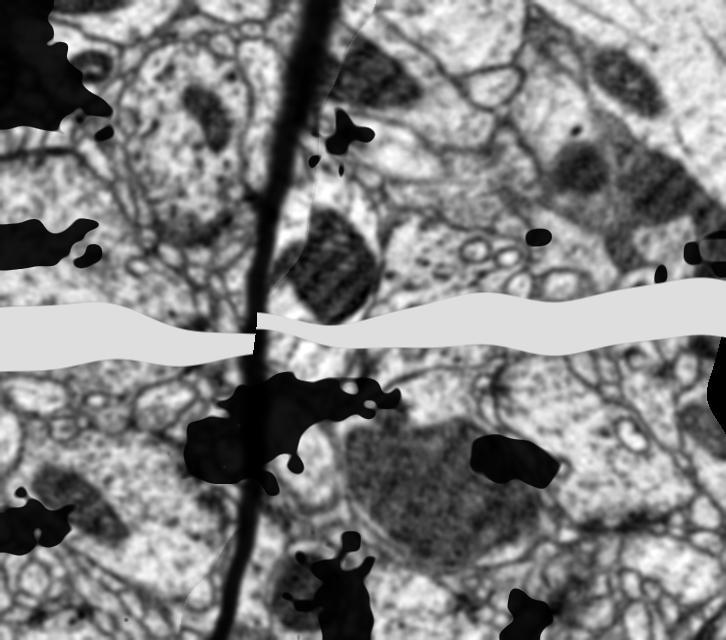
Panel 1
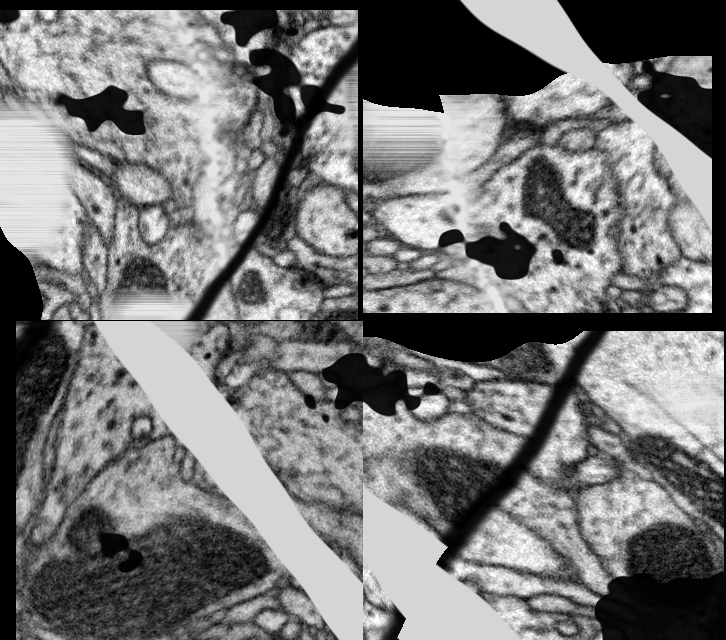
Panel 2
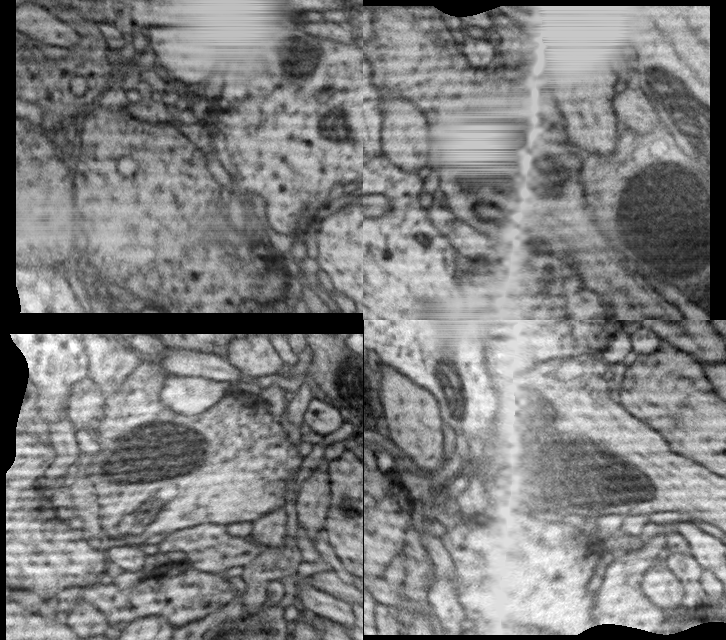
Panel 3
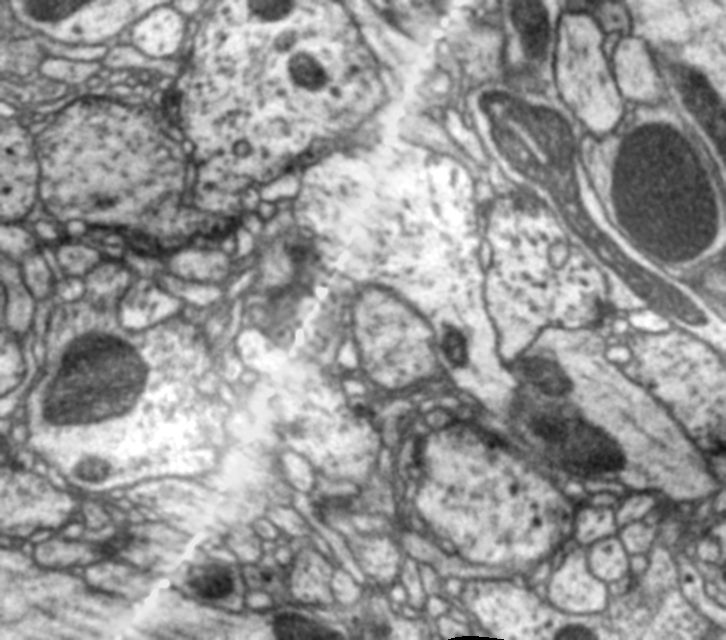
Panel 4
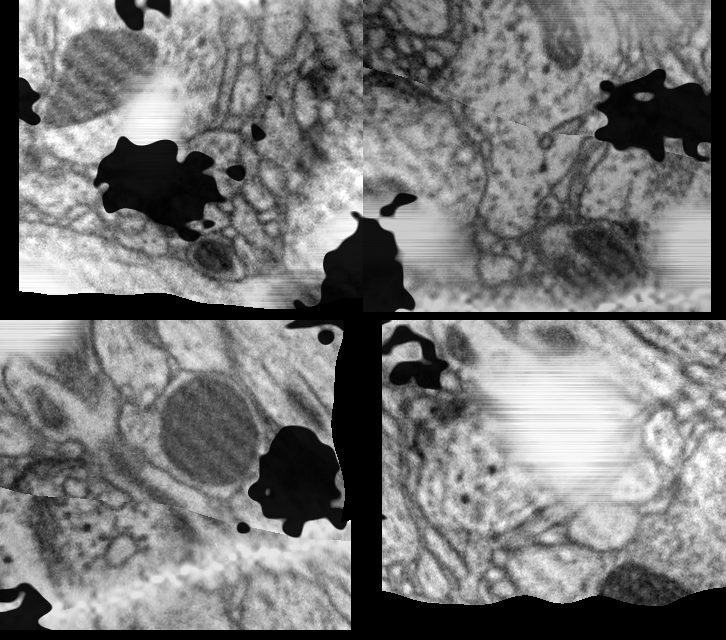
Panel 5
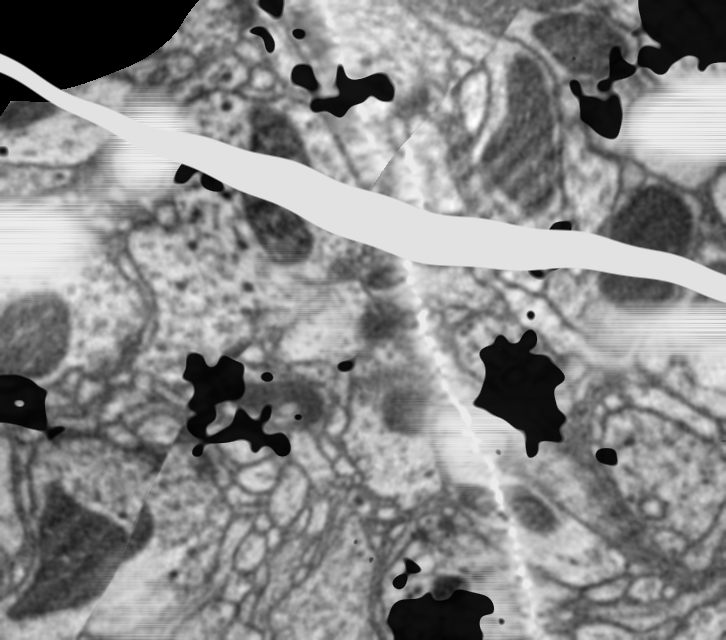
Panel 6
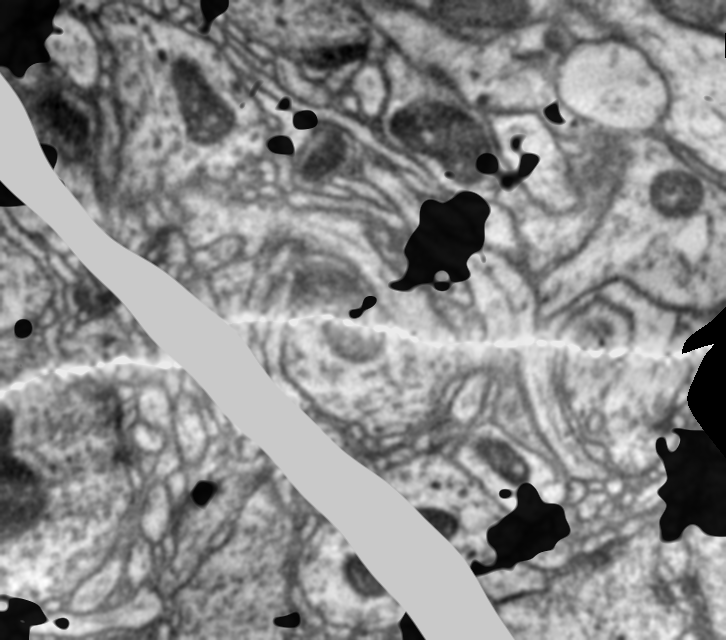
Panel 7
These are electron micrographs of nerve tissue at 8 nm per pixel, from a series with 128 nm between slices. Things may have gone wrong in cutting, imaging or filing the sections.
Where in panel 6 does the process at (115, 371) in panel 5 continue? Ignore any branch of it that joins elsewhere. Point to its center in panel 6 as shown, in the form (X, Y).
(593, 184)

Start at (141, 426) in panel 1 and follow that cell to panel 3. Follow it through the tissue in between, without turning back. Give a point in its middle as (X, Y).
(258, 355)

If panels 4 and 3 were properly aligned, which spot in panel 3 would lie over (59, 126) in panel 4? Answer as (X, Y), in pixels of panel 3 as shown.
(94, 137)

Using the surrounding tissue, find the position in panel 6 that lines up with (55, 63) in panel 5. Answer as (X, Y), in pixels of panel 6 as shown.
(35, 534)

